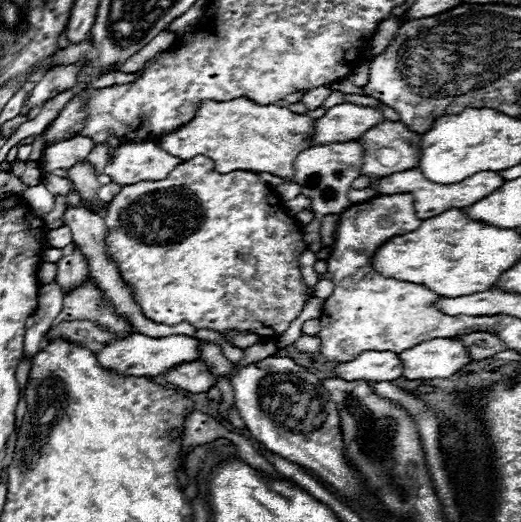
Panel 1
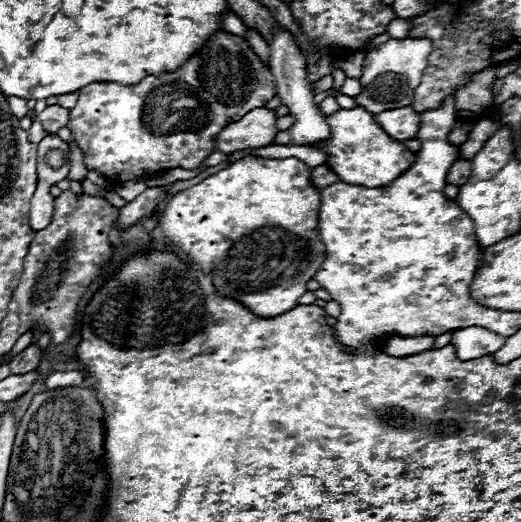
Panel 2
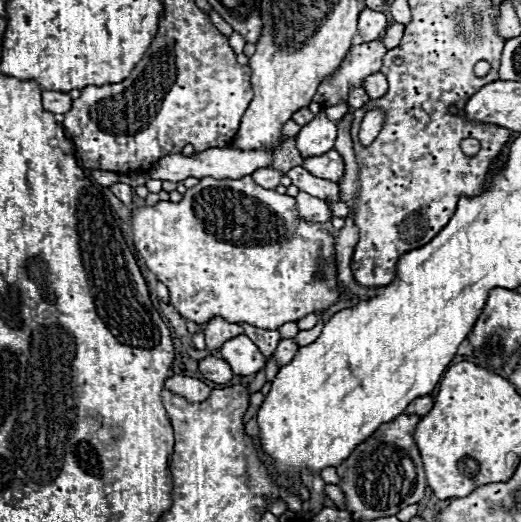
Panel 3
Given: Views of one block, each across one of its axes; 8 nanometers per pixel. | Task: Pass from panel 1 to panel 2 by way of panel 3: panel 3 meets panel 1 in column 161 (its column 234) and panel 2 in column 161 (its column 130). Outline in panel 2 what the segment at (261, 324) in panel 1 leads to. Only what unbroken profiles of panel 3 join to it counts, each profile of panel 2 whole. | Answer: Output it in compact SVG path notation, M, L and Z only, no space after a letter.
M246 156L168 200L160 218L164 240L166 244L176 246L202 272L212 274L214 288L220 296L238 300L260 318L288 312L308 290L306 282L314 278L324 260L324 244L318 232L320 190L312 186L310 172L312 168L298 158Z

